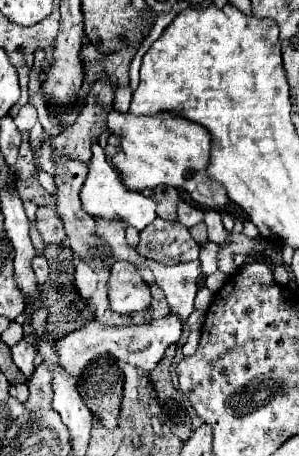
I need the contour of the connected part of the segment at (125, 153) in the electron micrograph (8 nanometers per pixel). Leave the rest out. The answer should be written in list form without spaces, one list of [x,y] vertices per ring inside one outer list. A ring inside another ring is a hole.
[[[111,108],[107,112],[107,130],[121,140],[121,150],[113,156],[113,166],[123,174],[123,182],[125,186],[129,186],[129,190],[143,190],[167,184],[175,188],[185,188],[191,198],[205,208],[217,210],[229,202],[225,190],[221,190],[221,186],[209,180],[209,176],[205,174],[211,136],[203,126],[189,122],[173,112],[135,116]]]

